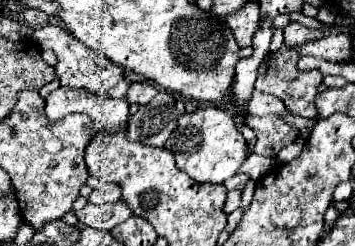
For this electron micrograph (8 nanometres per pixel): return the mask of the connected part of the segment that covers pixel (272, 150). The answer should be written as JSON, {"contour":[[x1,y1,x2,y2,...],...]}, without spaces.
{"contour":[[276,114,268,116,248,116,244,118,244,124,256,132,256,146,254,152,260,156,276,156,284,146,294,142,298,138,298,132,286,124,284,118]]}

